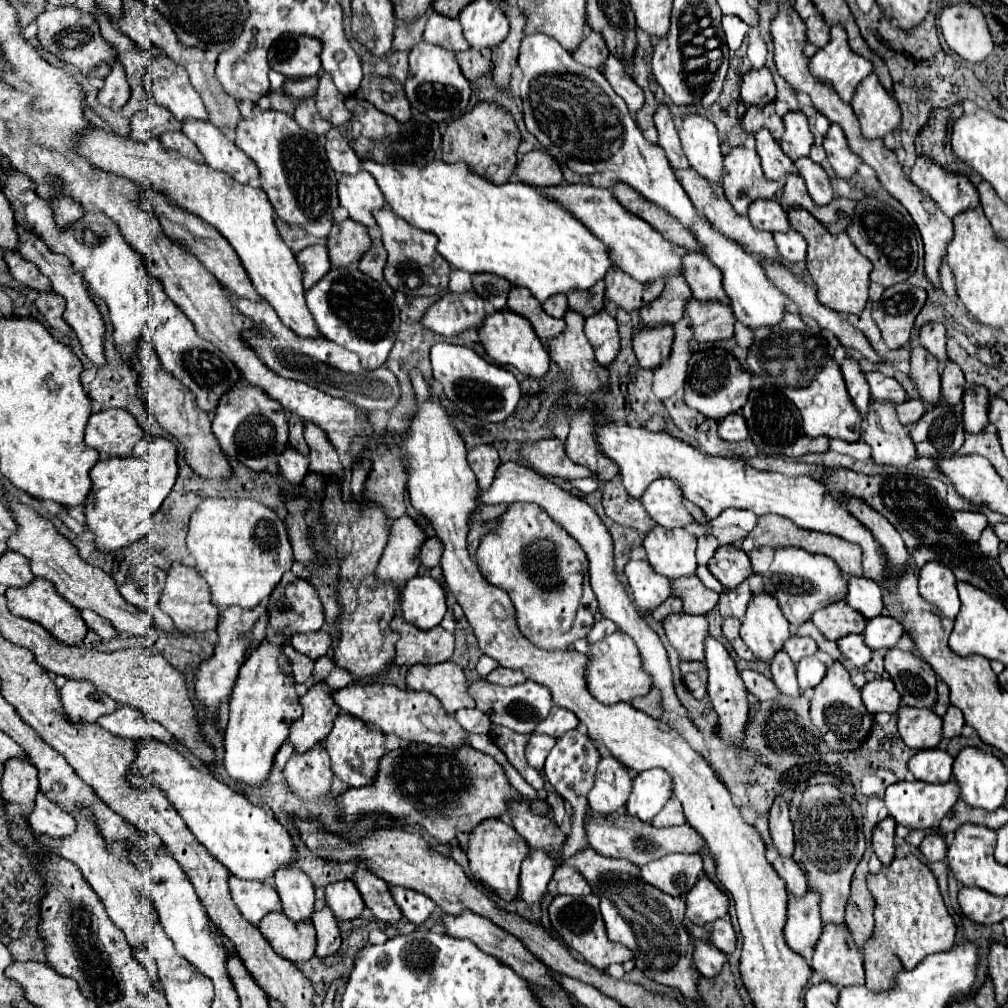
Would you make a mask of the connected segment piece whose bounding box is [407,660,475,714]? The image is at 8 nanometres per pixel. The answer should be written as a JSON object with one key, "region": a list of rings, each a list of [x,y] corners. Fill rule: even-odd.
{"region":[[[451,660],[437,666],[411,666],[407,672],[407,686],[437,696],[449,714],[455,714],[459,708],[475,708],[473,698],[467,696],[469,684],[463,668]]]}

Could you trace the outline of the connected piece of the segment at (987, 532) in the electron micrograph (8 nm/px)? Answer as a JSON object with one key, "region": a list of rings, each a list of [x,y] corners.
{"region":[[[987,526],[979,538],[979,548],[983,554],[987,554],[989,558],[997,558],[999,550],[1001,550],[1001,540],[995,536],[993,526]]]}

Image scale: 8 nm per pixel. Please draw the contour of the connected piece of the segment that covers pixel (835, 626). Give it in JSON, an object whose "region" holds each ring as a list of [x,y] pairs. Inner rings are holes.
{"region":[[[837,602],[827,608],[817,610],[811,622],[823,632],[827,640],[839,640],[845,634],[863,634],[865,624],[867,624],[863,614],[851,610],[847,602]]]}

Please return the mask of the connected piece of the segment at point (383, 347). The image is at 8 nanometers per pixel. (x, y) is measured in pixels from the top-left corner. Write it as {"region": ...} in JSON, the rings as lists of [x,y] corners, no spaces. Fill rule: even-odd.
{"region":[[[355,264],[347,268],[331,268],[321,282],[305,290],[305,300],[327,340],[355,352],[365,370],[375,370],[385,364],[399,326],[399,308],[395,306],[393,290],[385,280],[375,282],[367,274],[359,272]]]}

